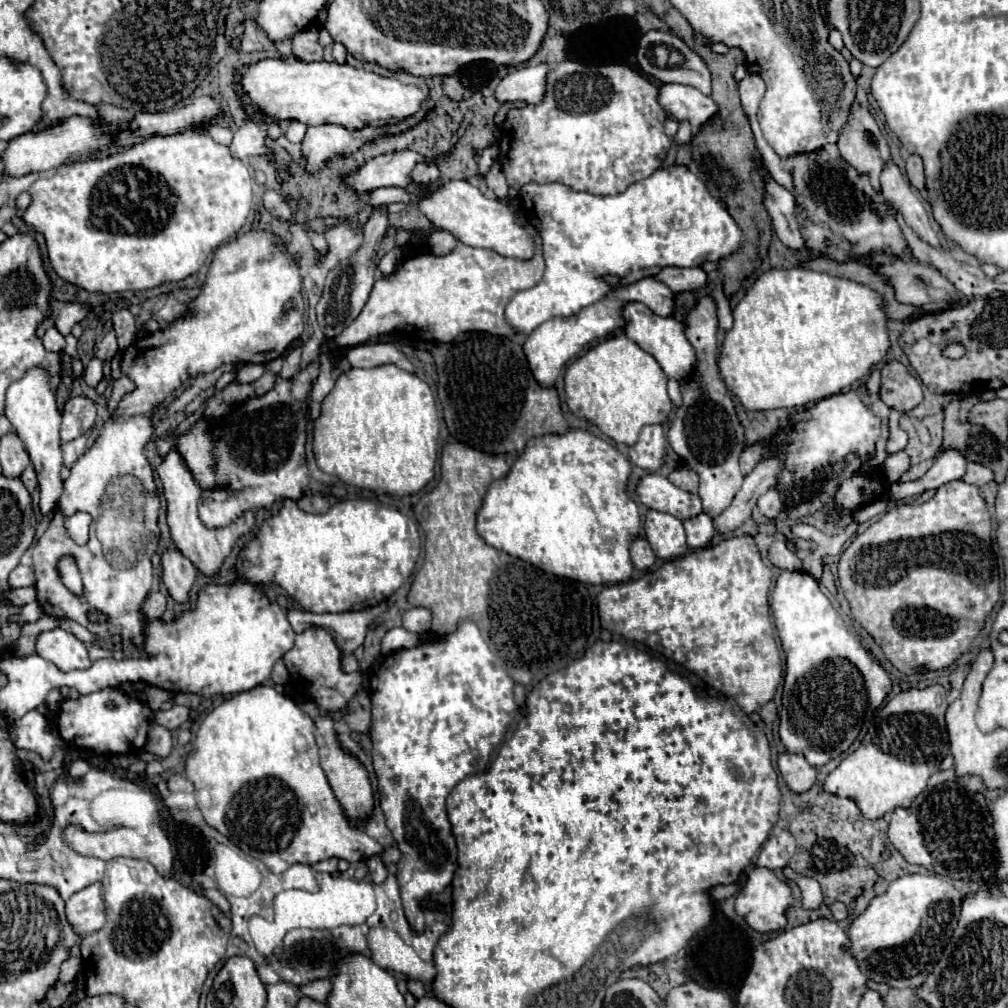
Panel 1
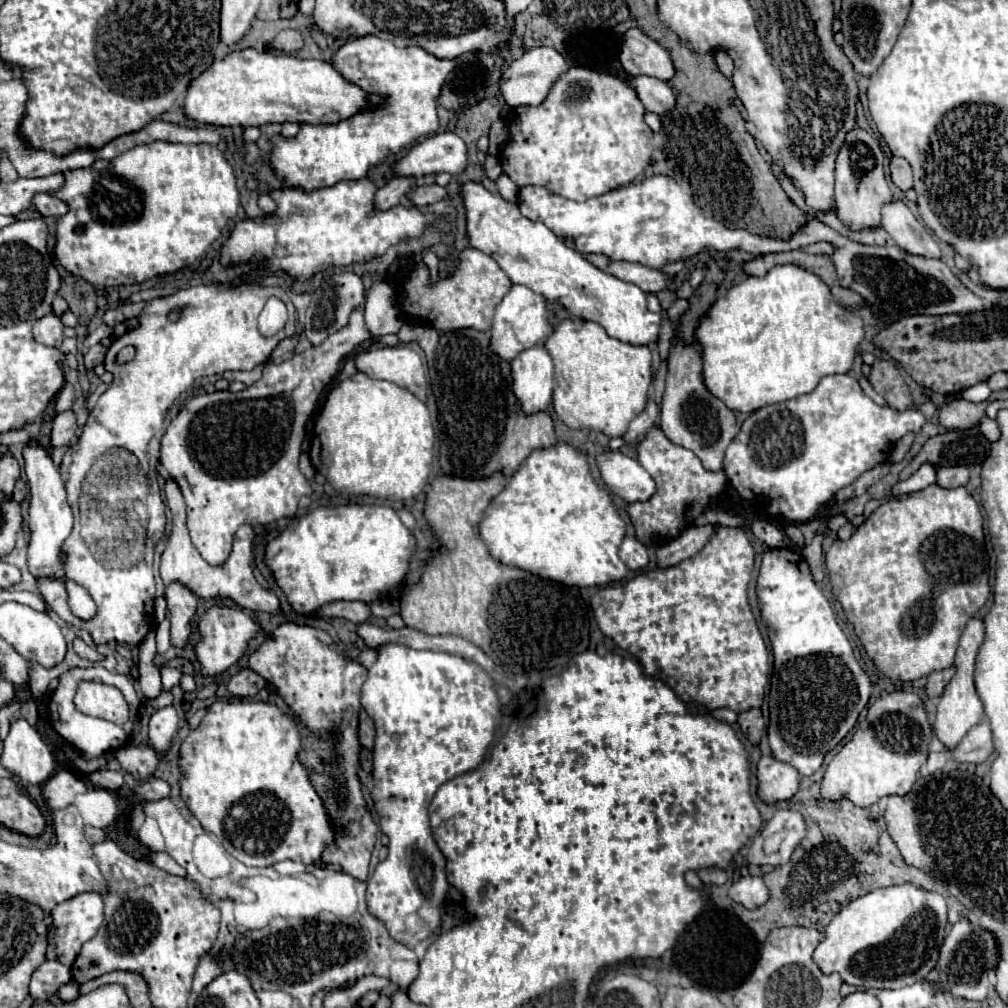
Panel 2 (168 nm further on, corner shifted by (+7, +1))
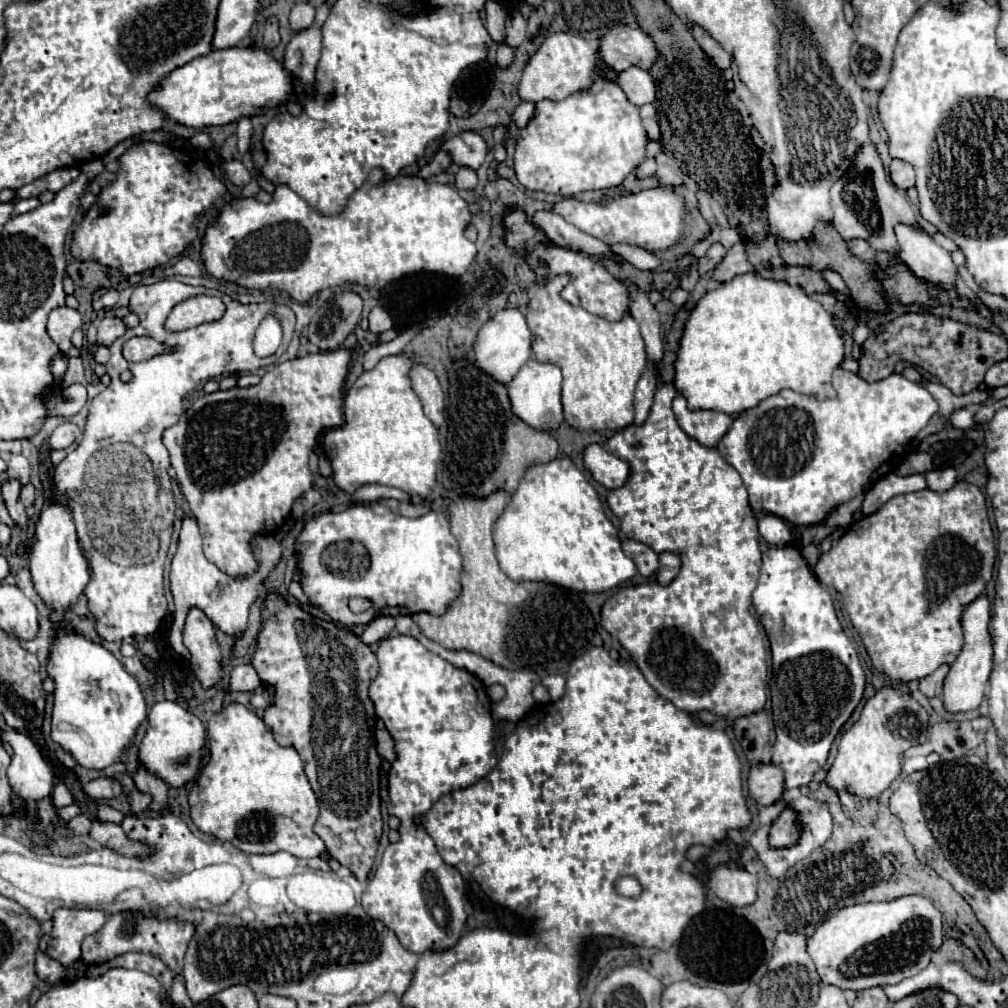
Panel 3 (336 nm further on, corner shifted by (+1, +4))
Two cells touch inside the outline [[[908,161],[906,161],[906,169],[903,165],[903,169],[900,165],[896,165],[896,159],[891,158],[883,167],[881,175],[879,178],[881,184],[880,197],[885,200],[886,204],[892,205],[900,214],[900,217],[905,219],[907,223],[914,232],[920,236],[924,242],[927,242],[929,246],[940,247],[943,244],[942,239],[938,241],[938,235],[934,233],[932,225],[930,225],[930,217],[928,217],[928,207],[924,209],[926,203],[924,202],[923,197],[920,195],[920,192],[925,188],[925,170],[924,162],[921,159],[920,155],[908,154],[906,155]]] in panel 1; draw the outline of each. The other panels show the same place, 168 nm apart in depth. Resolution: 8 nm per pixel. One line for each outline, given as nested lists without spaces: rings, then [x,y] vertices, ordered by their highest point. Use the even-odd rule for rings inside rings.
[[[908,154],[906,157],[908,161],[906,161],[906,169],[903,165],[904,174],[909,179],[909,183],[920,193],[925,188],[926,182],[923,159],[916,154]]]
[[[891,158],[883,167],[879,178],[881,184],[880,197],[886,204],[892,205],[905,219],[914,232],[920,236],[929,246],[940,247],[943,244],[942,239],[938,241],[938,235],[934,233],[928,217],[928,207],[924,209],[926,203],[923,197],[915,190],[915,187],[909,183],[900,165],[896,165],[896,159]]]

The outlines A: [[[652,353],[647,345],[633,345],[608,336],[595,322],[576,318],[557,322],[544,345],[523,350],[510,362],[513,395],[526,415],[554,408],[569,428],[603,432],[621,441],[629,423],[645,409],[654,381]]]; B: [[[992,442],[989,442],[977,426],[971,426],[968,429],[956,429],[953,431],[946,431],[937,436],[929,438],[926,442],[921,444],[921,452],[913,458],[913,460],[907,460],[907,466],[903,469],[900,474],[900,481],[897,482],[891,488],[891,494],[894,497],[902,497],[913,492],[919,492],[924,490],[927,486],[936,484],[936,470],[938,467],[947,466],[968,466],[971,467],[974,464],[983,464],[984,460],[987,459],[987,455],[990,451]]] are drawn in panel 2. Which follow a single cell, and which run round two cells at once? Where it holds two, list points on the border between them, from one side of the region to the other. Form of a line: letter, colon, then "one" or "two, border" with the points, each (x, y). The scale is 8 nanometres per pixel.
A: two, border (544, 345), (544, 349), (553, 363), (552, 406)
B: two, border (937, 467), (930, 463), (923, 463), (910, 475), (900, 480)

